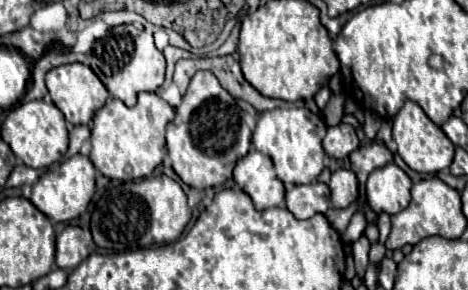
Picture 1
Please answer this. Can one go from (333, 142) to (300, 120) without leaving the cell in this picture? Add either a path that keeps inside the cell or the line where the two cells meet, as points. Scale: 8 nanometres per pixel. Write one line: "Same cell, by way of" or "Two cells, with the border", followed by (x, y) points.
Two cells, with the border (328, 127), (326, 136), (323, 138), (322, 141), (323, 148), (326, 152), (326, 157), (328, 158)

